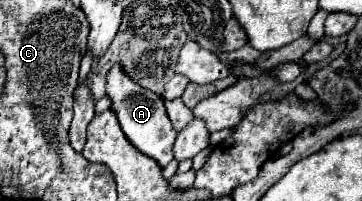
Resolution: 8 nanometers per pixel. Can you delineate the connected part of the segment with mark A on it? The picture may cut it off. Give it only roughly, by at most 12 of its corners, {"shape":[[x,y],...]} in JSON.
{"shape":[[114,64],[106,96],[126,138],[162,168],[176,130],[164,100]]}

